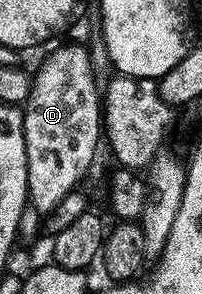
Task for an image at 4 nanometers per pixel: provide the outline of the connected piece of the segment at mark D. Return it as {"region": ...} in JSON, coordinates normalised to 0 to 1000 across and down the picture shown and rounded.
{"region":[[[317,146],[302,160],[277,160],[198,214],[178,255],[153,259],[158,299],[139,320],[139,340],[109,354],[109,388],[119,395],[119,490],[129,493],[129,561],[139,565],[139,690],[149,704],[193,724],[248,724],[351,650],[381,646],[401,629],[396,605],[436,582],[436,565],[455,554],[455,537],[475,527],[475,483],[505,473],[505,310],[485,293],[470,248],[450,228],[450,194],[436,160],[411,146]]]}

